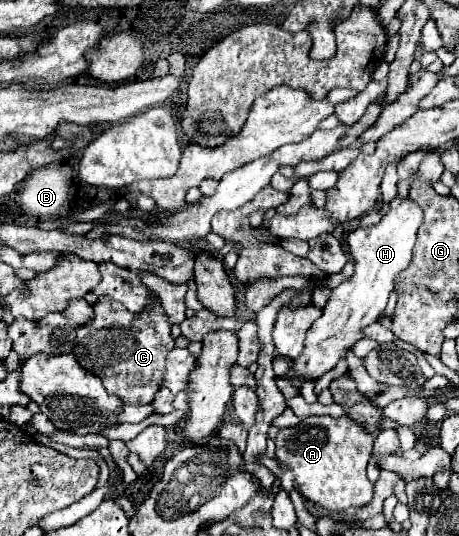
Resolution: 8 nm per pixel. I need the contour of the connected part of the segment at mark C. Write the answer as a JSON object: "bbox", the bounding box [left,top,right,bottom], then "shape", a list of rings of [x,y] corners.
{"bbox":[73,298,175,406],"shape":[[[99,298],[93,304],[93,318],[75,328],[77,342],[73,356],[85,370],[97,374],[105,390],[121,398],[123,404],[145,406],[151,404],[163,384],[165,356],[175,346],[169,330],[171,324],[163,306],[161,310],[151,310],[149,314],[129,314],[121,302]]]}

